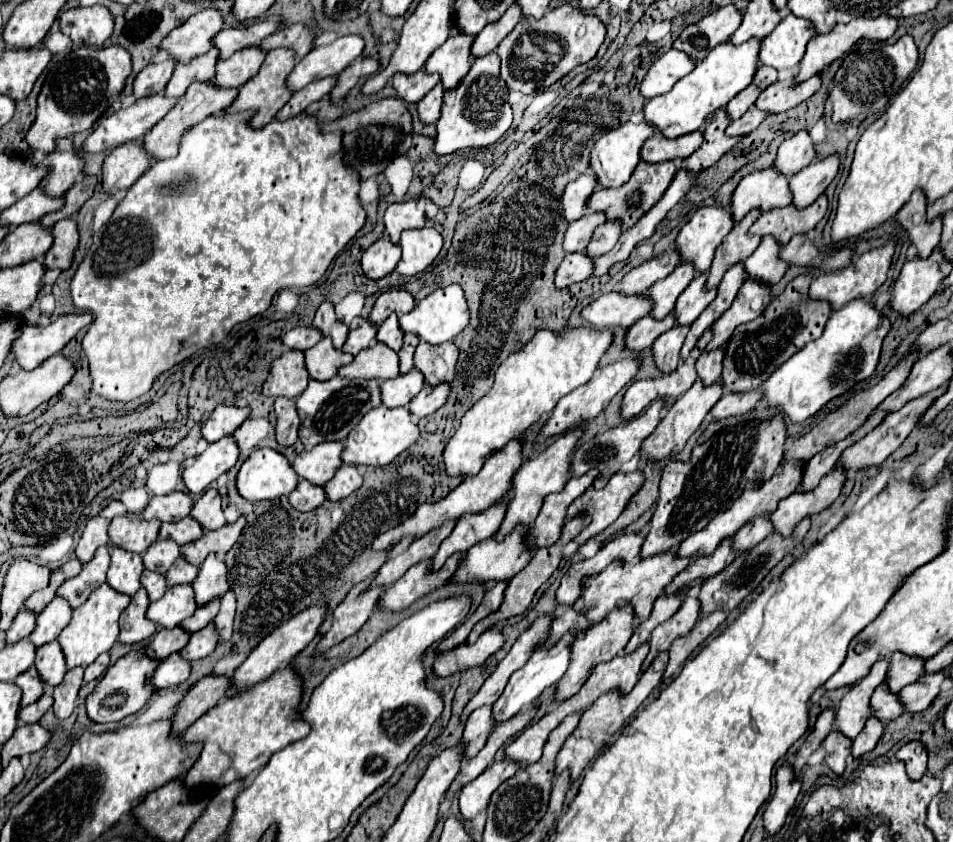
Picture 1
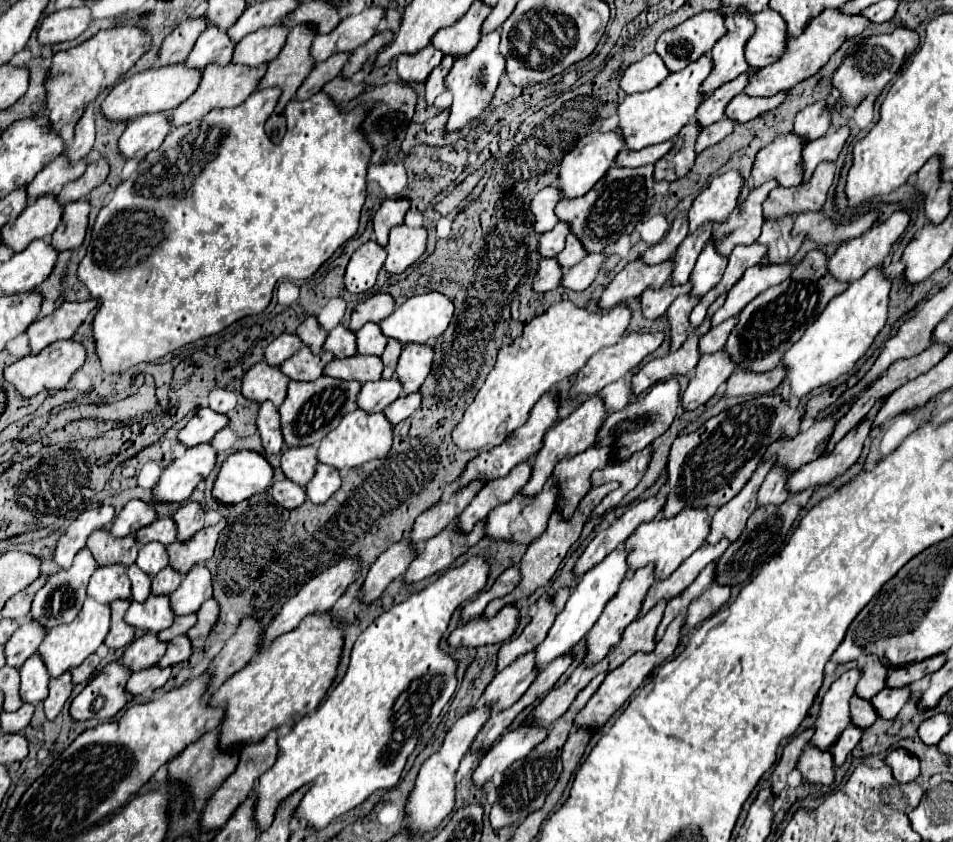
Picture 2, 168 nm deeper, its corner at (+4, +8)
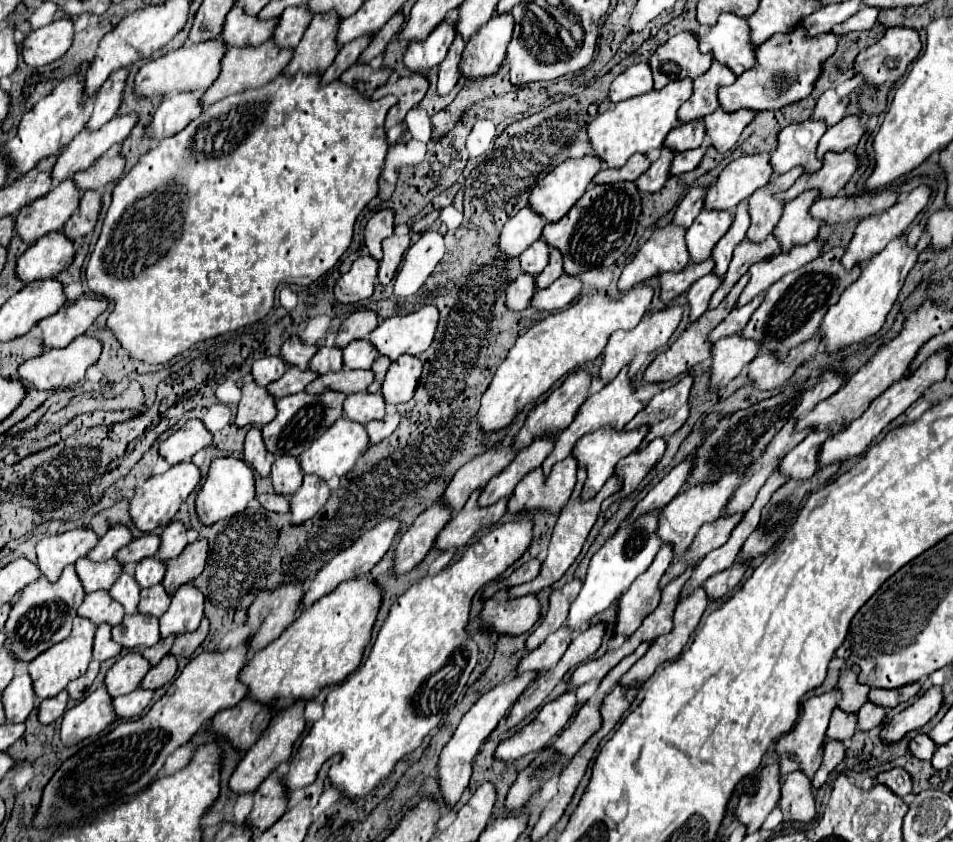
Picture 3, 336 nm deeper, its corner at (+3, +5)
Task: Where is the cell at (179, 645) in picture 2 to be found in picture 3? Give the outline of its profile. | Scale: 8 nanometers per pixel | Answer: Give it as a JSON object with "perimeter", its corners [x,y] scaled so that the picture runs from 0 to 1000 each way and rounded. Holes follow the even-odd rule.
{"perimeter":[[[175,777],[175,779],[169,781],[169,786],[167,786],[165,791],[161,791],[161,793],[154,798],[154,803],[150,805],[148,815],[165,819],[165,817],[169,817],[171,812],[175,812],[175,810],[184,803],[184,798],[186,798],[186,781],[184,781],[182,777]]]}

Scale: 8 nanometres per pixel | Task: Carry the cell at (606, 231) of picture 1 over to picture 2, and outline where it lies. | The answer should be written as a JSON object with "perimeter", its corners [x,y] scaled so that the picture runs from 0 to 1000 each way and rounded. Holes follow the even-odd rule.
{"perimeter":[[[598,279],[598,281],[594,281],[594,293],[583,303],[583,310],[594,322],[594,319],[602,317],[604,312],[609,312],[611,305],[615,305],[611,289],[602,279]]]}

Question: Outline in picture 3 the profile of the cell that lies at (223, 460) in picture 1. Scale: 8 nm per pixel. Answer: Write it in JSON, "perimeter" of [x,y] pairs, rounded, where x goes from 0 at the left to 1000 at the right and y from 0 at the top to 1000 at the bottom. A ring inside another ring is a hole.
{"perimeter":[[[200,546],[188,549],[188,551],[179,553],[175,561],[154,568],[148,577],[144,577],[142,589],[137,591],[137,615],[144,622],[144,627],[150,632],[158,632],[163,627],[173,627],[186,610],[188,601],[207,580],[209,570],[211,570],[211,558]]]}

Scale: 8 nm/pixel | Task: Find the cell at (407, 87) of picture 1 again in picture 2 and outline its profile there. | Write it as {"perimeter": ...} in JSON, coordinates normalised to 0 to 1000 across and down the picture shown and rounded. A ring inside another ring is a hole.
{"perimeter":[[[449,53],[441,63],[432,65],[420,65],[418,68],[418,89],[424,99],[434,99],[434,96],[447,96],[447,91],[453,87],[458,77],[464,72],[464,63]]]}

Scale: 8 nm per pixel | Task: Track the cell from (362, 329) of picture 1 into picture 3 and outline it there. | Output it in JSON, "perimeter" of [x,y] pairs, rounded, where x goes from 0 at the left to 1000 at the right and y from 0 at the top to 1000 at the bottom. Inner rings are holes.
{"perimeter":[[[337,411],[328,423],[324,437],[333,439],[335,444],[356,442],[360,437],[360,416],[354,411]]]}

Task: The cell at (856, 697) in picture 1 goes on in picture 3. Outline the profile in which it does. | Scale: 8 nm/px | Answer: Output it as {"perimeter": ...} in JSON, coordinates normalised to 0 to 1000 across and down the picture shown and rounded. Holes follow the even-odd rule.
{"perimeter":[[[876,819],[872,824],[868,822],[861,827],[853,827],[843,836],[843,848],[841,848],[838,857],[834,860],[834,865],[828,867],[828,872],[820,874],[813,886],[815,903],[820,907],[820,922],[824,922],[832,914],[843,914],[849,922],[853,922],[853,917],[857,917],[857,912],[861,910],[861,900],[864,900],[864,886],[868,879],[866,869],[870,865],[870,853],[872,853],[872,846],[878,841],[880,831],[882,831],[882,819]]]}

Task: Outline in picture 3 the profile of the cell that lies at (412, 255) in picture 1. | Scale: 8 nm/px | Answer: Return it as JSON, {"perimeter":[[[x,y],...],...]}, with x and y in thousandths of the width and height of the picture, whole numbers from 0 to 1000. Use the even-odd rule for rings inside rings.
{"perimeter":[[[425,278],[425,280],[408,280],[404,287],[402,287],[402,309],[398,311],[398,337],[408,337],[410,330],[414,328],[427,295],[431,290],[431,280]]]}

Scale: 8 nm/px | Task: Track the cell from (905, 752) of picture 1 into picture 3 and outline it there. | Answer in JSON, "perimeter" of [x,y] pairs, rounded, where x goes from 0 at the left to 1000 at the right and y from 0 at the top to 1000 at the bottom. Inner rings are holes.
{"perimeter":[[[935,912],[935,914],[922,917],[918,929],[924,929],[924,931],[933,933],[943,945],[952,945],[958,938],[958,926],[956,926],[954,917],[950,917],[948,912]]]}

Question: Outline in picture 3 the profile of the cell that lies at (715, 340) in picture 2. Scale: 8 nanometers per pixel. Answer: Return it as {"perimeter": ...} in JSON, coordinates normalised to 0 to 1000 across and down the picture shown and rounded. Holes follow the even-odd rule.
{"perimeter":[[[799,349],[799,352],[792,352],[792,354],[790,354],[786,361],[782,361],[780,366],[767,368],[767,373],[765,373],[750,392],[746,392],[744,406],[750,409],[750,406],[757,404],[757,401],[763,401],[763,399],[767,399],[767,397],[775,397],[775,394],[782,390],[782,385],[786,382],[788,373],[790,373],[790,371],[794,368],[794,363],[799,361],[799,356],[801,356],[801,349]]]}

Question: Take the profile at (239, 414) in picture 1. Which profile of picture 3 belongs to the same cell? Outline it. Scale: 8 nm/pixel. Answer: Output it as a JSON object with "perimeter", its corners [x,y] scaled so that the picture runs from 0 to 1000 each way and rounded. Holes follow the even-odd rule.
{"perimeter":[[[198,499],[194,506],[190,506],[182,518],[177,518],[169,530],[167,539],[173,542],[177,551],[186,551],[192,546],[200,546],[203,539],[207,539],[211,532],[219,530],[224,525],[224,515],[215,508],[211,499]]]}

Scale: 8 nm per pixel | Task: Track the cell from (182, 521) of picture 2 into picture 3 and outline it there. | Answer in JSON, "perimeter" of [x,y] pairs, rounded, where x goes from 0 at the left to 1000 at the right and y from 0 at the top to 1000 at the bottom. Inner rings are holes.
{"perimeter":[[[184,618],[169,634],[169,651],[167,651],[165,663],[169,663],[169,665],[184,663],[192,656],[194,648],[196,648],[196,627],[192,620]]]}

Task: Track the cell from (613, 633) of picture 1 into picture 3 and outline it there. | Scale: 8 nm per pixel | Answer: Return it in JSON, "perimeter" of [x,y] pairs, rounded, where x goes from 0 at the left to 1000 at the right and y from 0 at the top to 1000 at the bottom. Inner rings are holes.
{"perimeter":[[[696,646],[685,670],[673,684],[668,684],[668,689],[664,691],[664,698],[660,698],[656,708],[652,708],[647,739],[643,748],[645,755],[662,755],[673,743],[675,734],[689,722],[692,710],[694,710],[692,689],[698,682],[704,663],[706,663],[704,651]]]}

